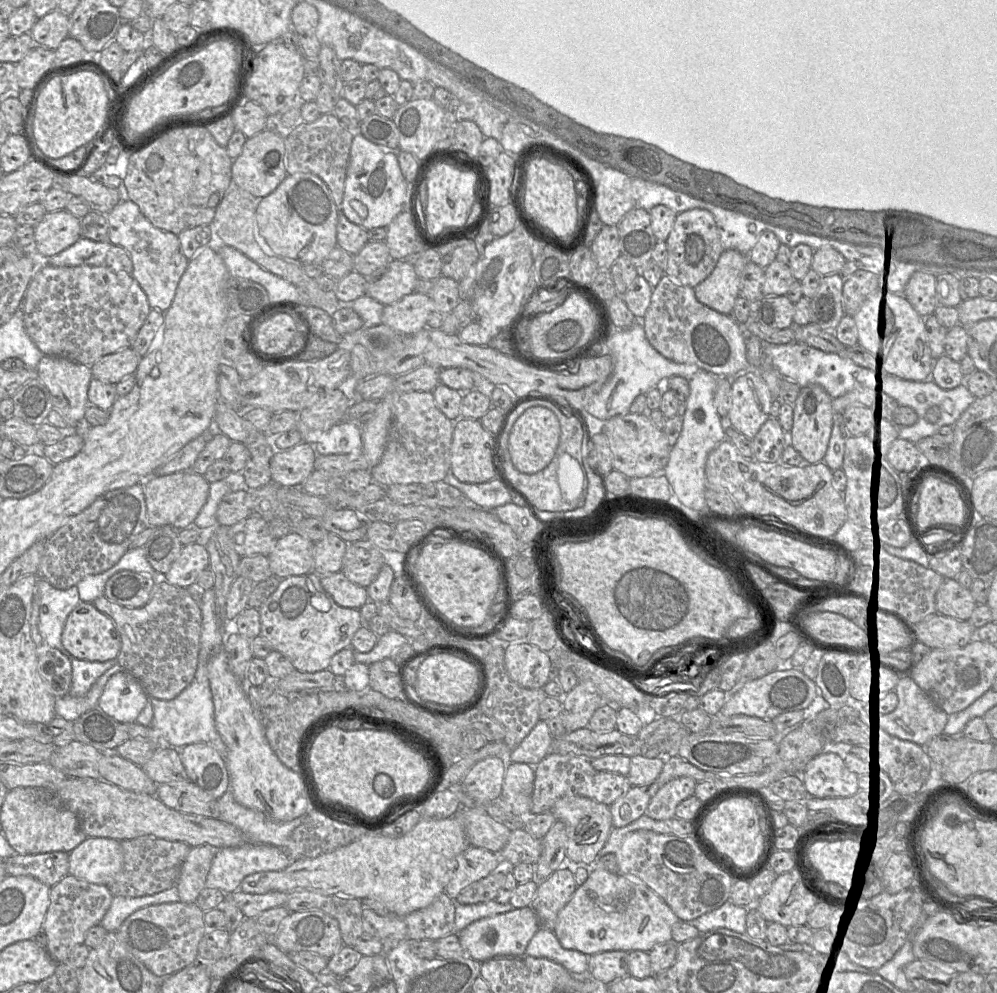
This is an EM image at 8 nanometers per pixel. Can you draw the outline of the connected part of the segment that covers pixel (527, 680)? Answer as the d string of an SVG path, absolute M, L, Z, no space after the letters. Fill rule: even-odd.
M527 640L505 645L504 664L511 680L526 688L542 688L553 676L547 652Z

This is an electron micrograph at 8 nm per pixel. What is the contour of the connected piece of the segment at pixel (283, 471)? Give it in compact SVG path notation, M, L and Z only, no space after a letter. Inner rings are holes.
M303 441L290 449L275 451L270 460L272 482L284 487L300 487L314 471L316 455L314 446Z

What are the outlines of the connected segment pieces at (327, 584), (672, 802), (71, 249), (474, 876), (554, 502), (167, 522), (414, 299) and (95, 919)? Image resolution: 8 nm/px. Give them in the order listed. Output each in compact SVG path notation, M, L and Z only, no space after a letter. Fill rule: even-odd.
M341 571L320 577L325 592L342 607L360 609L369 600L366 587L351 582Z
M680 777L667 782L652 797L645 814L655 820L673 819L678 804L694 795L696 784L690 777Z
M80 237L62 252L48 257L48 265L54 267L104 266L112 244Z
M468 846L457 857L457 868L444 893L455 900L470 884L479 881L502 866L499 855L484 848Z
M535 399L524 402L507 417L497 442L501 469L504 478L527 497L532 509L553 512L568 511L576 509L584 503L587 474L585 458L583 458L582 453L583 434L583 427L575 417L567 414L556 404L548 400ZM534 406L543 406L553 411L559 420L561 433L558 448L549 465L537 473L525 474L519 472L513 466L508 452L507 441L509 433L518 417L528 408Z
M180 471L168 475L150 476L143 482L146 500L146 525L151 527L172 526L184 529L192 525L207 501L209 482L203 475L192 471Z
M413 292L399 301L384 305L382 324L403 332L413 334L426 327L428 315L435 309L429 294Z
M70 874L50 888L50 904L39 942L57 964L64 963L72 949L84 943L85 935L91 927L100 925L113 897L107 886L92 884Z

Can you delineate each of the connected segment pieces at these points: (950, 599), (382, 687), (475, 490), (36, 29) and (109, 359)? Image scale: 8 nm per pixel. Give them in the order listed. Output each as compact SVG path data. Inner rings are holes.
M945 579L935 596L937 613L958 620L968 620L978 606L970 589L962 586L957 579Z
M390 658L369 665L369 687L388 698L401 699L402 689L397 674L398 664Z
M449 471L443 481L459 489L472 504L480 508L494 509L511 502L511 493L497 478L482 483L464 483Z
M56 9L38 19L29 33L36 46L56 50L69 37L69 21L68 15Z
M132 347L124 348L92 364L92 375L101 382L117 384L129 374L135 374L142 357Z

